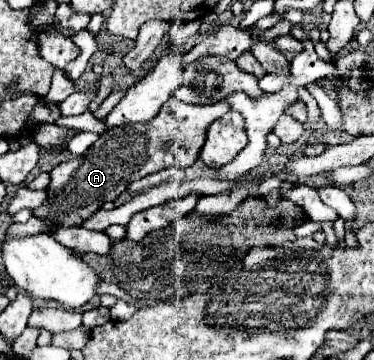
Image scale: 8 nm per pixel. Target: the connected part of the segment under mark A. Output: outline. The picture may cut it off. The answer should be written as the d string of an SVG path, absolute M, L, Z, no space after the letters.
M170 96L154 120L110 128L82 156L58 164L50 172L50 182L46 186L48 196L44 204L34 208L32 214L40 220L52 222L50 228L44 228L46 234L54 232L58 226L82 226L84 220L98 212L104 202L114 202L120 194L124 194L130 182L168 166L192 166L200 156L202 144L206 142L208 126L226 112L230 112L230 104L226 100L210 106L196 106L184 104Z

